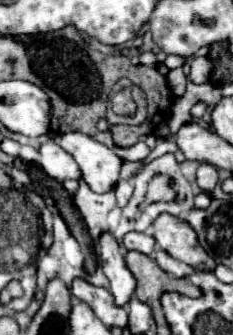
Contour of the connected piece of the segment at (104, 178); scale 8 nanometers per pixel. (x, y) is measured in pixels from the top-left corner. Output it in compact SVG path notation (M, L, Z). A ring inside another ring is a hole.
M64 133L54 141L76 159L82 179L90 185L92 191L106 193L118 183L122 161L106 145L84 133Z

